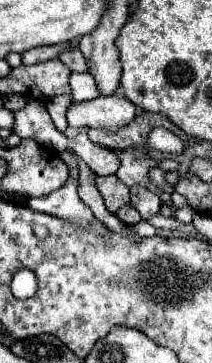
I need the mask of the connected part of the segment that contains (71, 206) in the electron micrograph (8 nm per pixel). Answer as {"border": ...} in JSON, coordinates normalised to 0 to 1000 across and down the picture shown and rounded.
{"border":[[[335,413],[288,419],[278,435],[302,444],[330,468],[330,485],[302,512],[236,534],[236,540],[198,540],[198,545],[142,545],[123,551],[123,567],[198,584],[198,590],[236,590],[264,595],[283,606],[330,612],[349,628],[387,628],[415,634],[443,617],[443,590],[434,579],[377,551],[368,540],[368,488],[373,460]]]}

